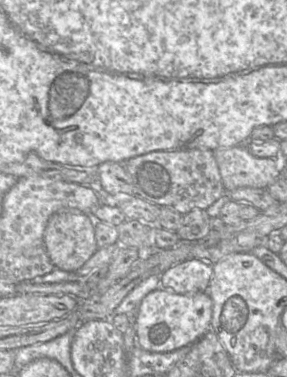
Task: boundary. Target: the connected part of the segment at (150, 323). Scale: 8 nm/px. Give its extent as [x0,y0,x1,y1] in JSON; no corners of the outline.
[138,288,213,352]

